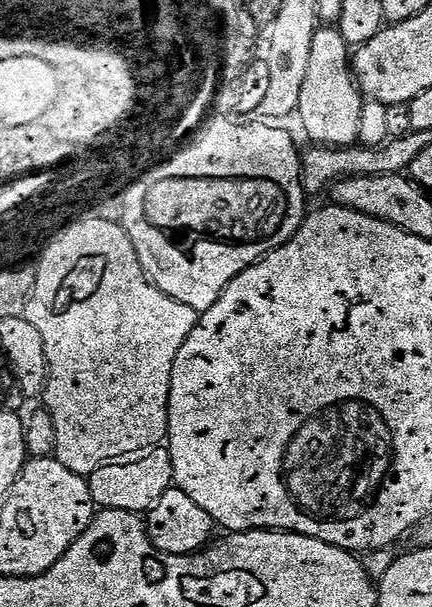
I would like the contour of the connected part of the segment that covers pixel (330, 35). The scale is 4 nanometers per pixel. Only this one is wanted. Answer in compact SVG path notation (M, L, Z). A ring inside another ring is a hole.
M320 26L310 46L310 62L302 82L302 98L298 109L300 124L316 146L346 148L358 141L358 122L362 122L362 106L366 103L352 74L350 45L339 27Z

